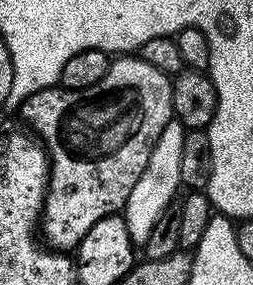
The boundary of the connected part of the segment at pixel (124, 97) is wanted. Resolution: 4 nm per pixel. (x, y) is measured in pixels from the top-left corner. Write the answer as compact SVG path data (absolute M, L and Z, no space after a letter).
M125 54L114 59L107 74L87 90L54 86L21 103L19 115L49 153L49 188L39 232L50 249L76 249L99 218L116 216L124 209L163 126L174 119L172 89L170 77L143 62L140 55Z

